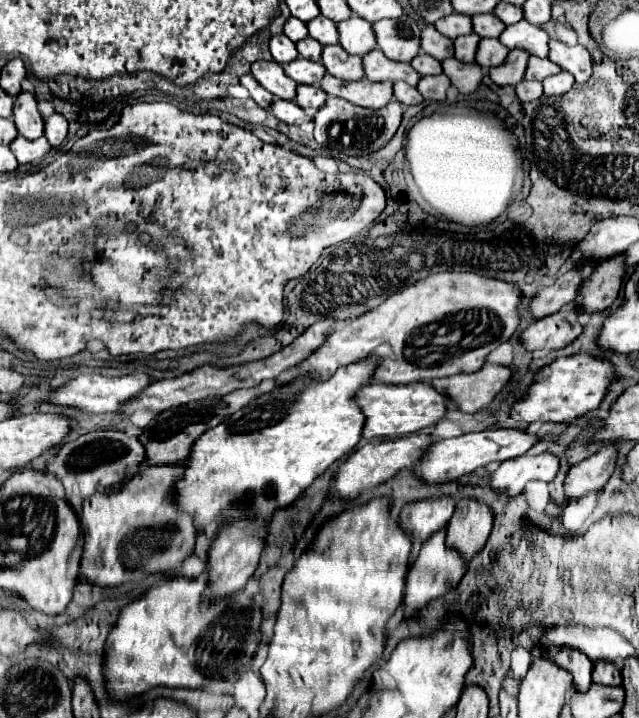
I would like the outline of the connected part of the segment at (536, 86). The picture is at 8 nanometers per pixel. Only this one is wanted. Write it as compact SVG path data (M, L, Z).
M522 80L516 84L516 96L522 100L522 102L530 102L530 100L536 100L542 96L542 82L536 82L536 80Z

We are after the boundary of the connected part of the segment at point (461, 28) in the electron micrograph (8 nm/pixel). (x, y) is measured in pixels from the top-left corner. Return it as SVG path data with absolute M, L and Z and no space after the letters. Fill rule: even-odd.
M450 14L450 16L444 16L440 18L436 24L436 30L442 32L444 36L448 38L458 38L462 34L470 34L472 32L472 16L466 16L466 14Z

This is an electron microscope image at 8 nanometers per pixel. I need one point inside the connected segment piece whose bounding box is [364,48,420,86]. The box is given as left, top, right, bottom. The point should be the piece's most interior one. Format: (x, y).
(378, 68)

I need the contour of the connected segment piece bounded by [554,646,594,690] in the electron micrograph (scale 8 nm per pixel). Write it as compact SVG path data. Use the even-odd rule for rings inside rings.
M564 646L564 648L560 648L560 652L556 654L554 662L556 662L560 668L564 668L564 670L570 672L576 688L580 688L580 690L590 688L594 662L592 662L588 656L584 656L580 650L574 650L574 648Z

